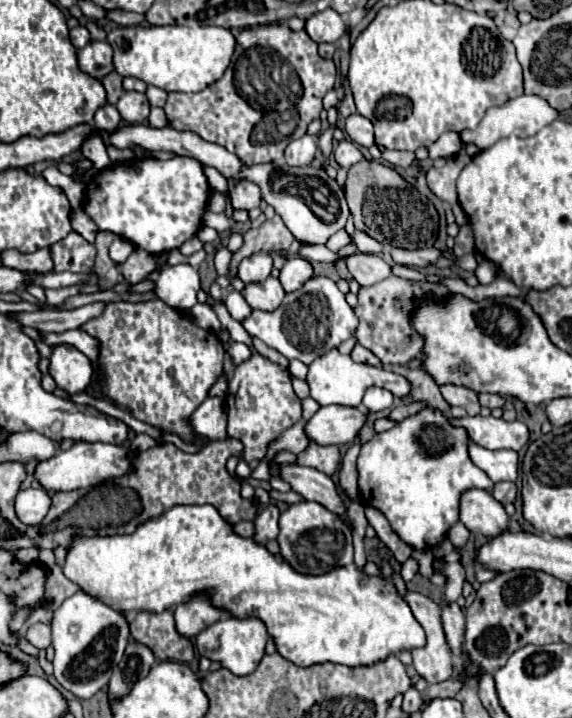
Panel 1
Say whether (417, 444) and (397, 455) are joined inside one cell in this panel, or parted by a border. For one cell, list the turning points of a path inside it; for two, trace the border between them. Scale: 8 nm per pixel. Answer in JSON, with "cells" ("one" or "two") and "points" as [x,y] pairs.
{"cells":"one","points":[[407,452]]}

